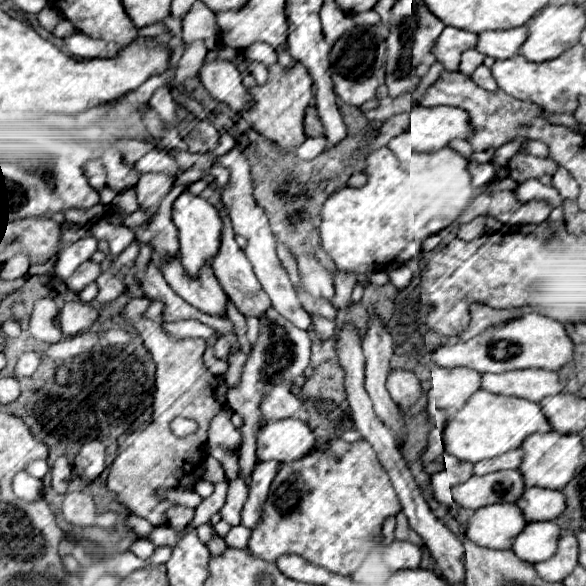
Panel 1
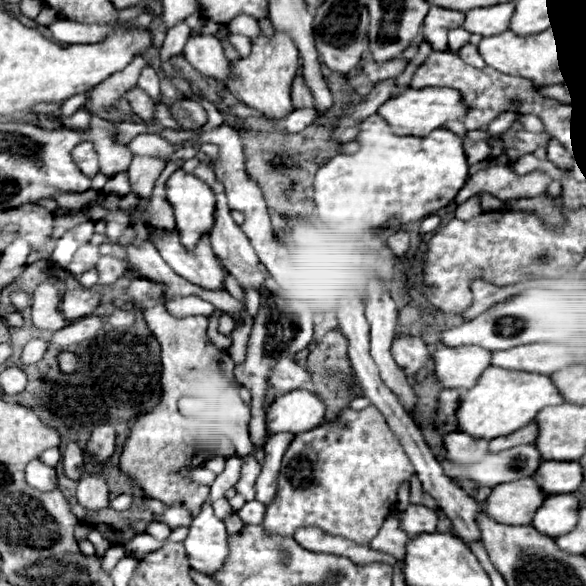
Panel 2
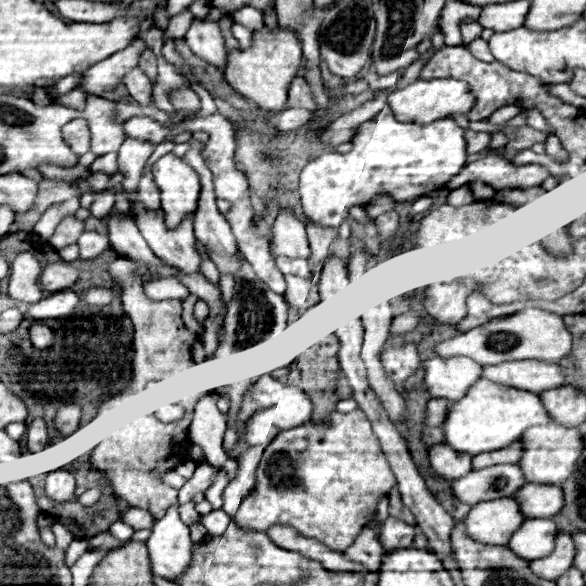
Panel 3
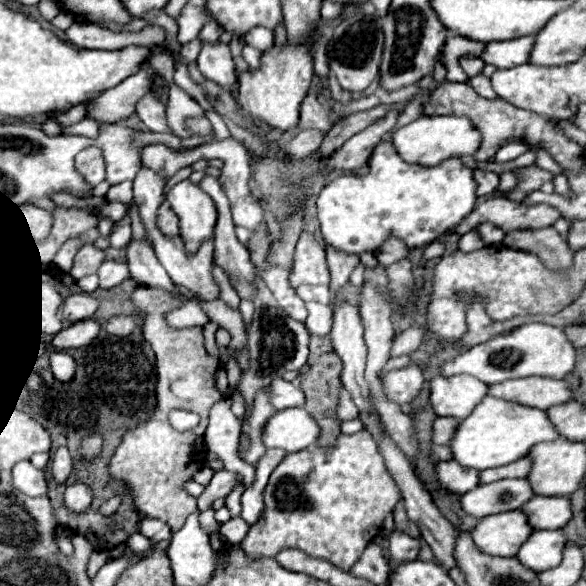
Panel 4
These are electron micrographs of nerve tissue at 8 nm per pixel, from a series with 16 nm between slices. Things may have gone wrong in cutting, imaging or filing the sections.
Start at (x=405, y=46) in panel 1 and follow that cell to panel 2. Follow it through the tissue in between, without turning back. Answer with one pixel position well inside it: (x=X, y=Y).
(x=396, y=13)

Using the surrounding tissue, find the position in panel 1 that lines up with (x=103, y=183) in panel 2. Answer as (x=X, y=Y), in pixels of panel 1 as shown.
(x=109, y=199)

